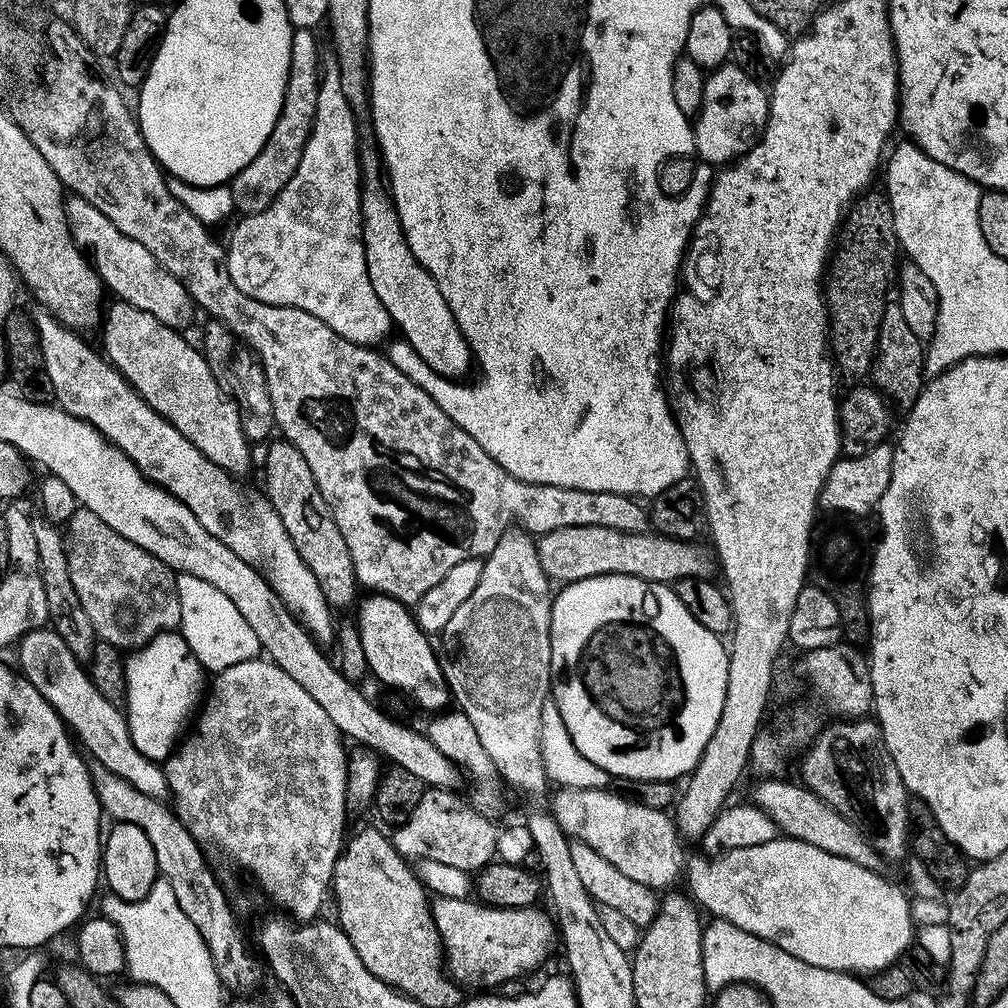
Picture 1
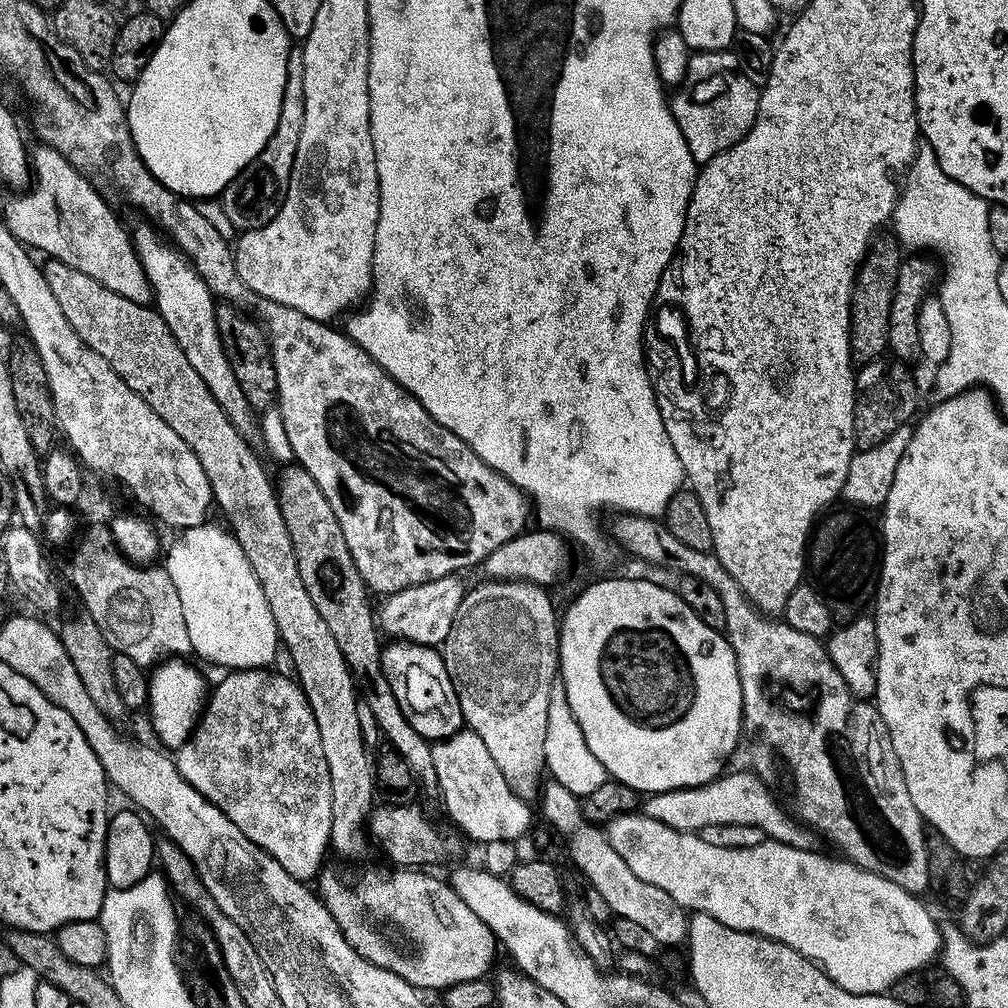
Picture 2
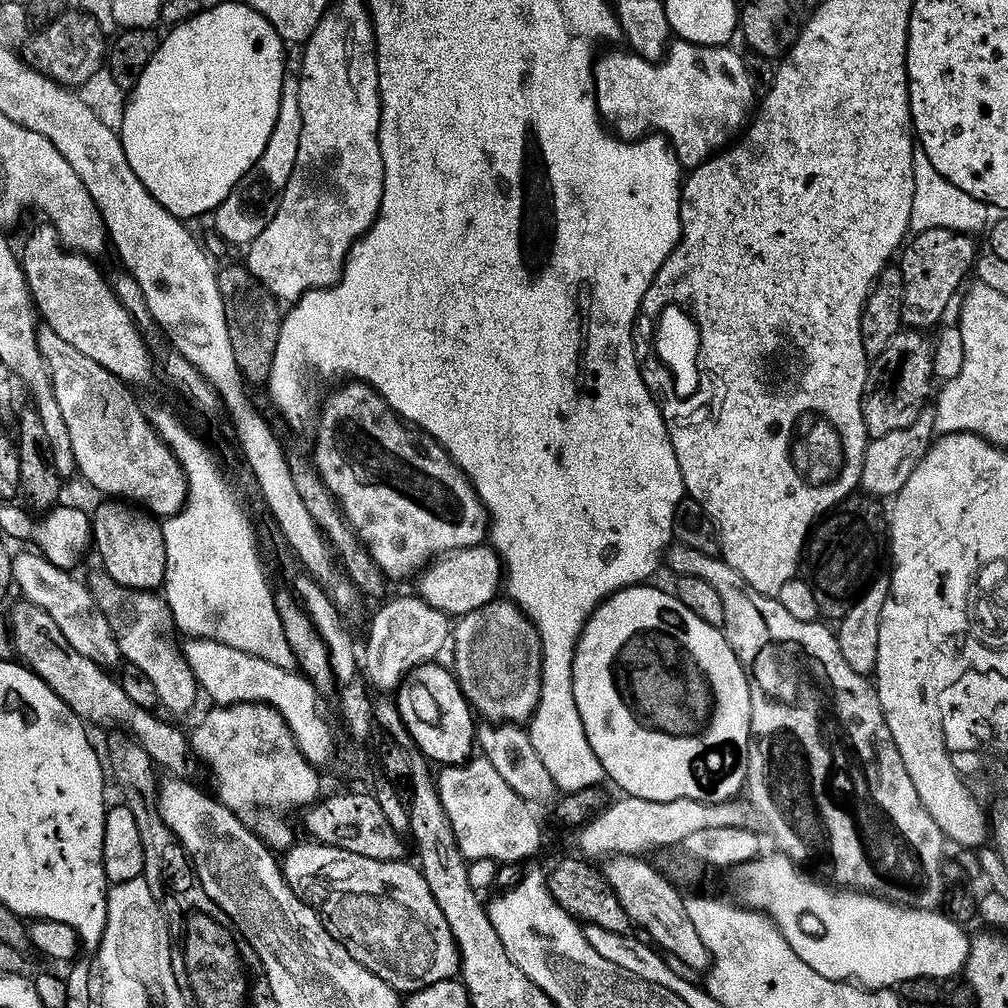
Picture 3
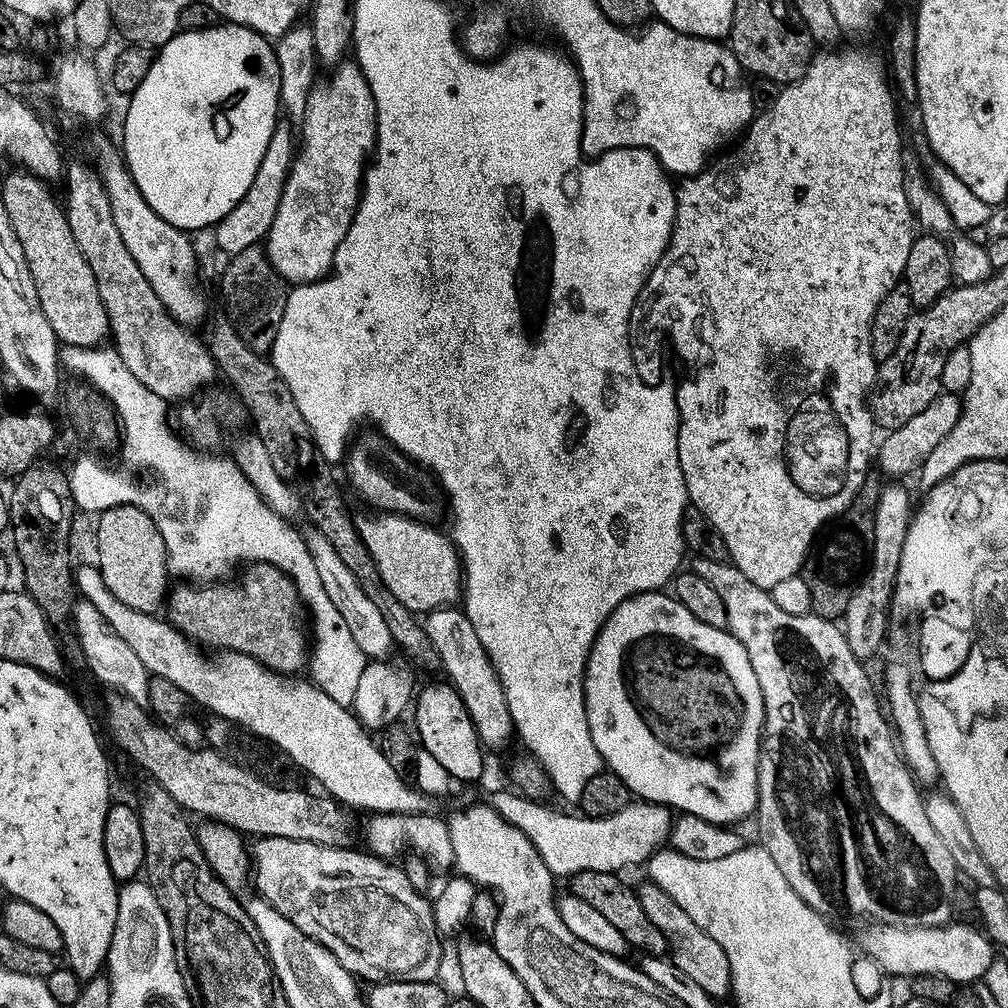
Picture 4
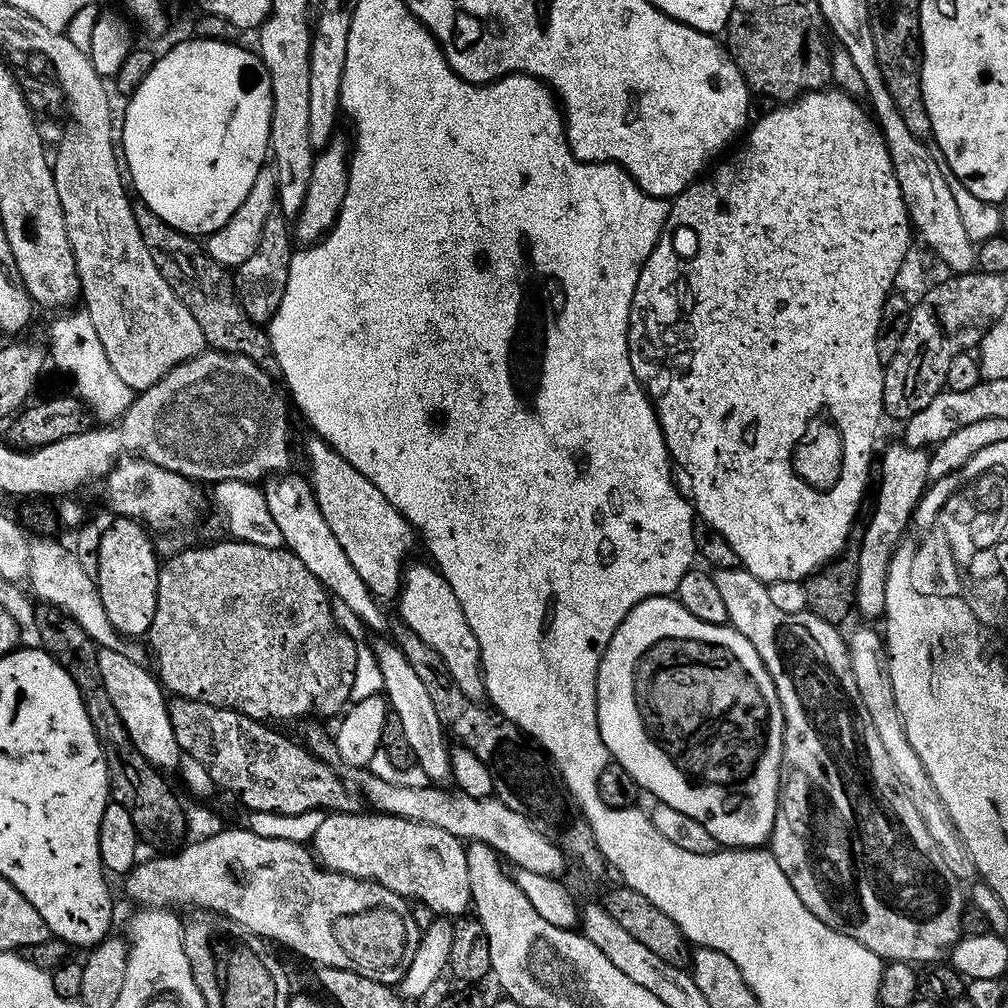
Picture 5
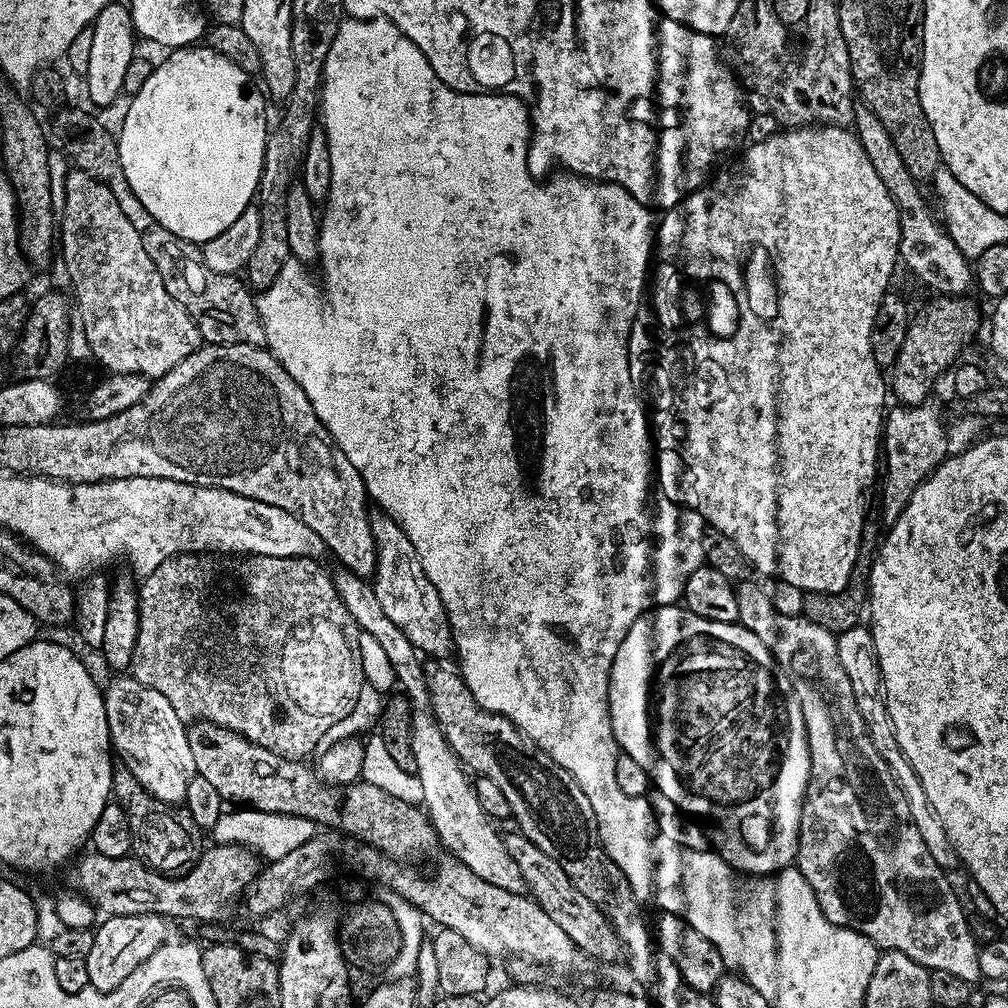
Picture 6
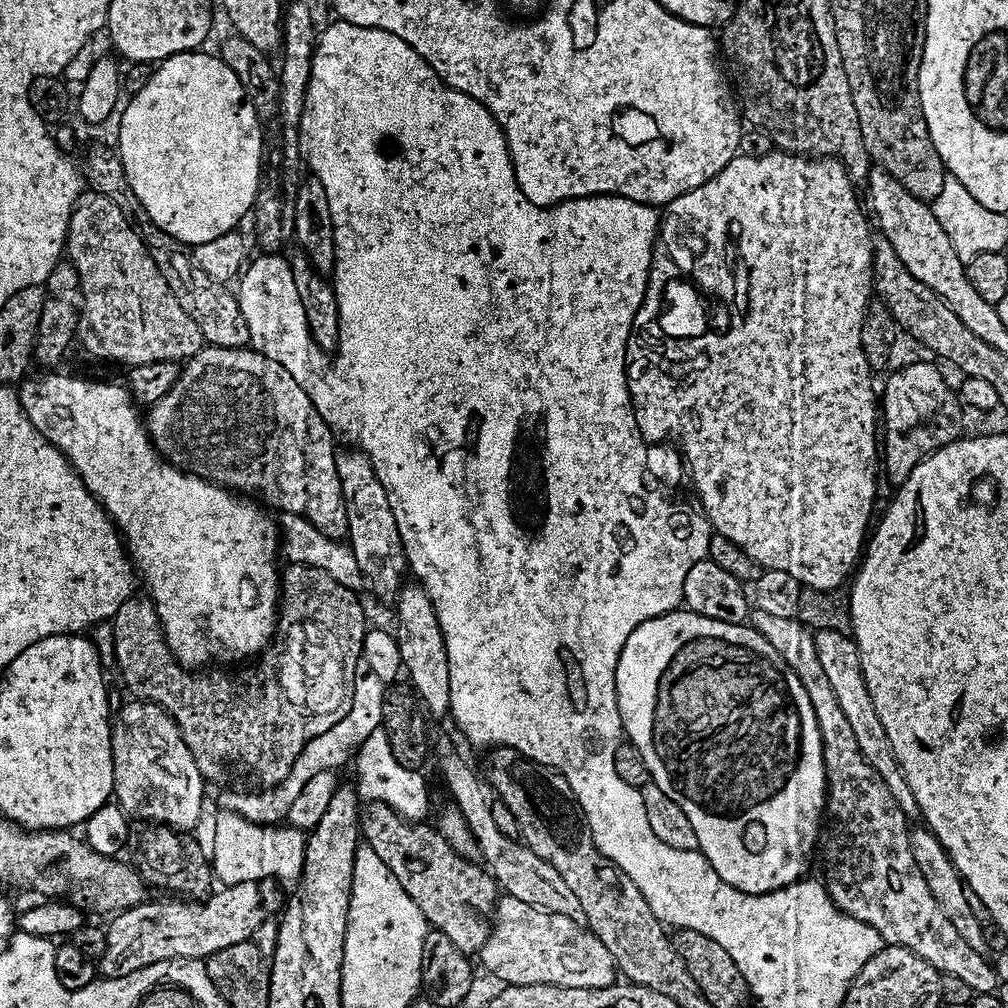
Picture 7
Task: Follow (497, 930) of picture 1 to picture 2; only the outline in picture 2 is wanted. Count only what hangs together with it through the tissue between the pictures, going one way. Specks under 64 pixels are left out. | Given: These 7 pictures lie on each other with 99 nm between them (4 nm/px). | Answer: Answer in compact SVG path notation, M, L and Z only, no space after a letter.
M325 867L319 873L320 901L330 910L334 922L342 930L346 942L362 958L374 966L382 966L417 990L439 988L445 990L456 983L470 982L480 977L487 977L493 971L492 959L498 952L496 934L462 898L452 889L451 883L431 876L428 870L392 870L387 876L384 872L364 872L352 885L340 877L336 868Z

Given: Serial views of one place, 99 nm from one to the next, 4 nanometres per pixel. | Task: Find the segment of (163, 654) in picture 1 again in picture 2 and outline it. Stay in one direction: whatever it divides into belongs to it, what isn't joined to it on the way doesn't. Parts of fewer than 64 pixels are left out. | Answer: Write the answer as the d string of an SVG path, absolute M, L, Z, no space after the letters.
M165 659L155 665L154 671L148 676L146 712L152 715L152 728L161 740L159 743L168 750L178 749L188 741L206 707L204 676L194 665L184 660L187 659Z

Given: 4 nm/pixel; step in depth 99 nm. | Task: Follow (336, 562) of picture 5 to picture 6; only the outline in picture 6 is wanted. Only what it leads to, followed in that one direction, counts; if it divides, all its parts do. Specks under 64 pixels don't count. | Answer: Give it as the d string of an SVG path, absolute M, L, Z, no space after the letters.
M340 570L340 573L337 571L333 575L332 581L338 590L338 598L342 598L342 602L346 602L346 610L350 610L350 614L361 632L370 634L390 658L399 691L407 696L413 709L427 709L428 691L426 690L421 653L412 645L410 638L406 638L406 634L402 634L402 630L398 630L398 626L394 626L394 622L390 622L390 618L382 611L382 606L378 602L378 594L374 594L371 583L365 577L347 570Z

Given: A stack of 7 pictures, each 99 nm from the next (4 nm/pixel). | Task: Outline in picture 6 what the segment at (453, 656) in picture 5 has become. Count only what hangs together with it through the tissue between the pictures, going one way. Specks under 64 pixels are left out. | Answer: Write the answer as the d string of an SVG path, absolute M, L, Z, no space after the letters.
M373 511L368 525L376 539L376 570L370 583L374 594L378 594L382 611L425 657L451 657L454 645L452 628L448 625L448 612L442 606L438 590L434 590L434 582L430 582L430 578L426 578L426 570L422 570L418 550L414 550L410 538L406 538L402 526L398 526L398 522L394 522L394 518L386 513Z

